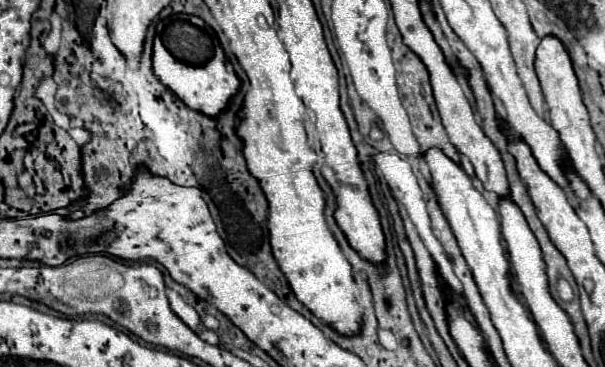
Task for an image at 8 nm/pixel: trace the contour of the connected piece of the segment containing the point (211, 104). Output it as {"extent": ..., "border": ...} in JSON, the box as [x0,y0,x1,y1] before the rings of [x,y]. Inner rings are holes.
{"extent":[152,18,240,118],"border":[[[172,18],[159,21],[156,26],[156,36],[153,41],[152,67],[154,74],[160,78],[162,84],[166,84],[186,106],[190,106],[196,112],[202,112],[210,118],[216,118],[218,114],[222,114],[228,104],[230,98],[238,92],[240,88],[240,80],[234,72],[234,66],[230,64],[230,60],[224,56],[224,52],[216,50],[212,52],[212,56],[208,60],[204,60],[204,64],[184,64],[184,60],[176,60],[176,56],[172,56],[172,52],[168,52],[168,48],[164,48],[160,36],[166,28],[168,22]]]}

